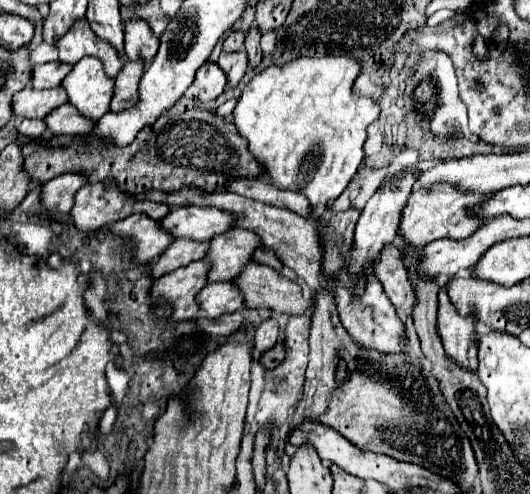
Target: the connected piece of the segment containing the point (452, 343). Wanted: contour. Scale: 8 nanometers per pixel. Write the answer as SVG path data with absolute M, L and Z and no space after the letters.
M443 289L439 293L437 329L447 357L463 369L477 371L475 325L471 325L471 321L463 321L463 317L459 317L455 309L451 309L451 303L447 301L447 293L443 293Z

